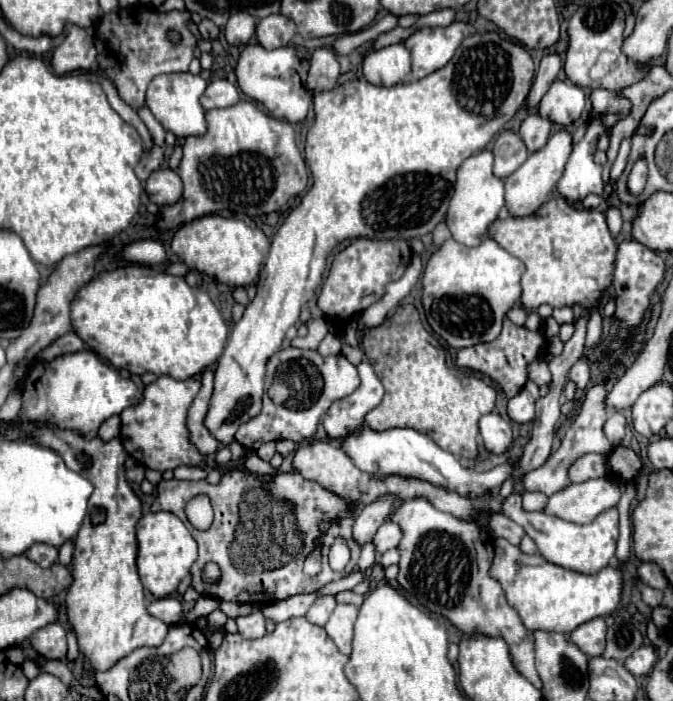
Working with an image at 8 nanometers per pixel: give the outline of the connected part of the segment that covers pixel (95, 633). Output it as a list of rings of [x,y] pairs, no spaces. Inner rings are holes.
[[[35,425],[39,429],[37,441],[57,451],[65,465],[83,475],[95,491],[89,499],[89,511],[93,507],[105,513],[105,521],[95,525],[87,515],[75,537],[73,551],[73,585],[67,589],[65,605],[67,617],[77,633],[79,651],[85,657],[87,671],[107,671],[123,655],[139,647],[161,645],[169,625],[155,619],[147,611],[145,591],[137,575],[137,539],[135,525],[141,517],[141,501],[125,481],[125,449],[119,439],[103,443],[99,437],[87,439],[77,431],[61,431],[55,425]]]

